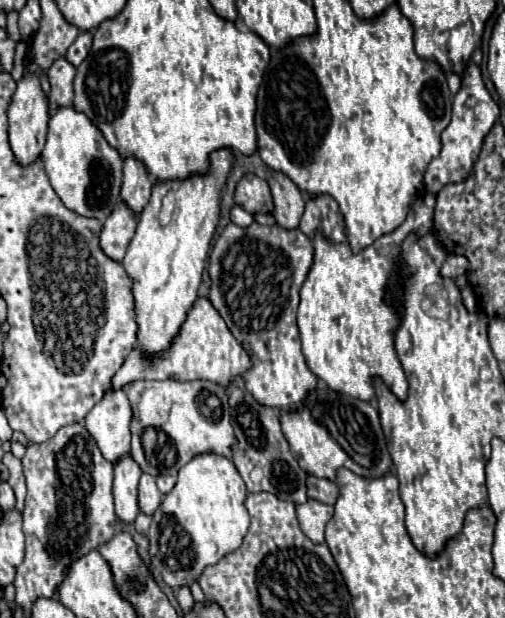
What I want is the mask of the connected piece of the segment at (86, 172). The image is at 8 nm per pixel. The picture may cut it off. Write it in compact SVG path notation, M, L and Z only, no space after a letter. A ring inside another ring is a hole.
M73 106L57 108L57 112L49 118L41 158L53 190L69 210L101 222L113 212L119 202L123 158L117 148L107 144L105 136L99 132L99 128L95 128L95 124L91 124L87 116L83 116L83 112L75 112Z

